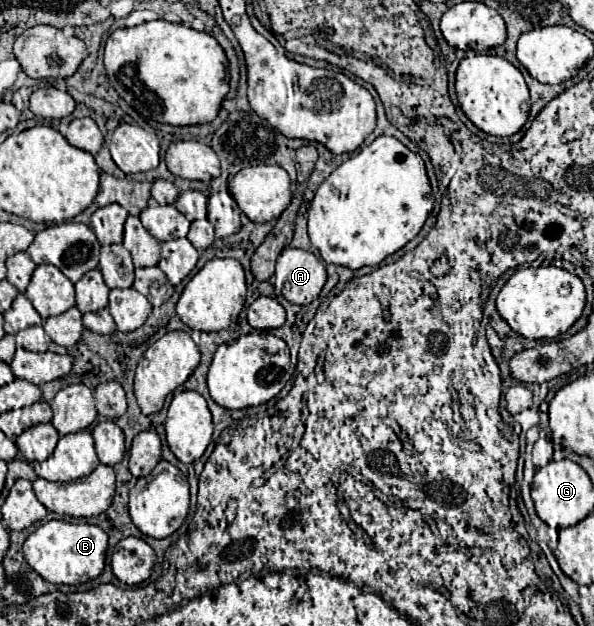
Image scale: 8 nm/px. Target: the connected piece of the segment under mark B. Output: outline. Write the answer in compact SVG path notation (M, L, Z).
M50 520L26 538L22 552L26 562L44 580L52 584L74 586L100 576L106 564L106 548L108 548L108 536L102 528L90 524L70 524L64 520Z

